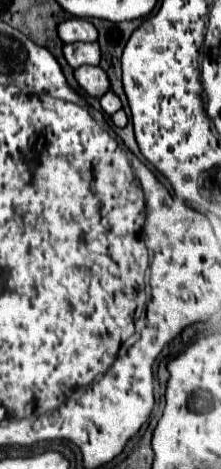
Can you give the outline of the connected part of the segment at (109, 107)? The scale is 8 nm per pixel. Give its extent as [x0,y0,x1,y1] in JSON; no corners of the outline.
[101,91,121,115]

